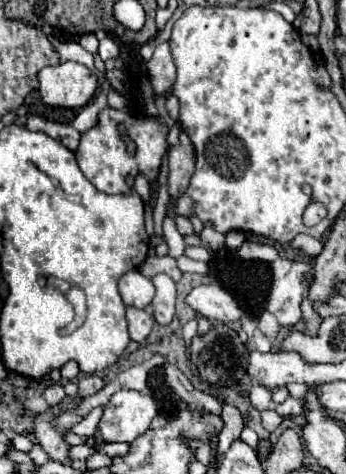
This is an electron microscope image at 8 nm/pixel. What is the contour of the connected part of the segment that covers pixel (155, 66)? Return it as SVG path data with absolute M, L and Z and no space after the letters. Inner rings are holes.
M163 42L155 48L155 54L147 62L147 68L149 68L149 76L151 76L151 84L155 88L155 94L161 96L161 94L169 92L175 82L175 64L173 64L171 48L167 42Z

